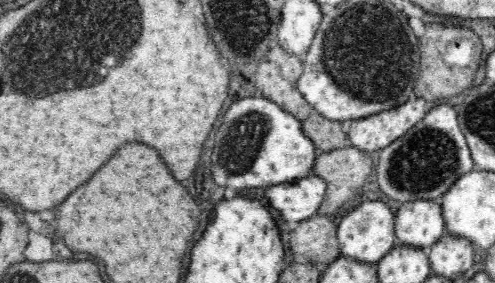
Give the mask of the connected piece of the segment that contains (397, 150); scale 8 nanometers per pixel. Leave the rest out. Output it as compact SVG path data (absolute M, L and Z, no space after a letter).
M443 101L426 113L424 119L406 131L405 135L393 141L389 147L382 149L377 155L376 177L379 190L390 199L400 201L400 203L414 201L414 199L439 201L440 197L454 185L454 182L458 181L460 175L476 169L465 135L461 132L457 113L450 107L450 104L444 105Z

